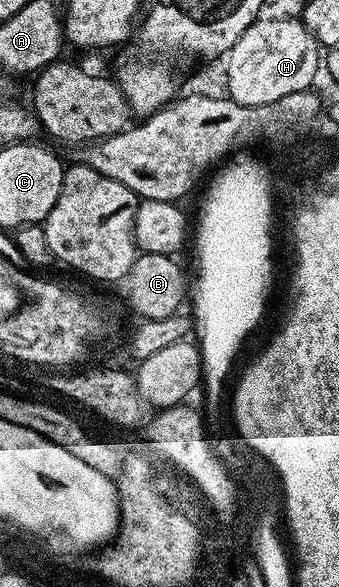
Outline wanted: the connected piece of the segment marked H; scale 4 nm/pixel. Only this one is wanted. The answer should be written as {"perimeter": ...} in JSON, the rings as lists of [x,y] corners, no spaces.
{"perimeter":[[[258,17],[247,28],[224,60],[227,95],[239,105],[267,105],[271,101],[279,101],[279,97],[287,97],[287,93],[310,90],[319,68],[319,44],[300,18],[265,18]]]}

